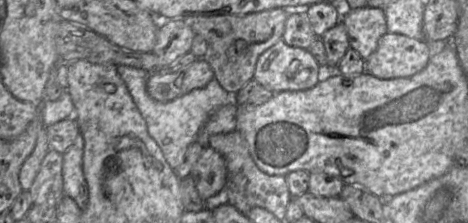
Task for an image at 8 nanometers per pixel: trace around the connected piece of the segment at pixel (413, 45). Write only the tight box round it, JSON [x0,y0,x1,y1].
[366,32,430,79]

